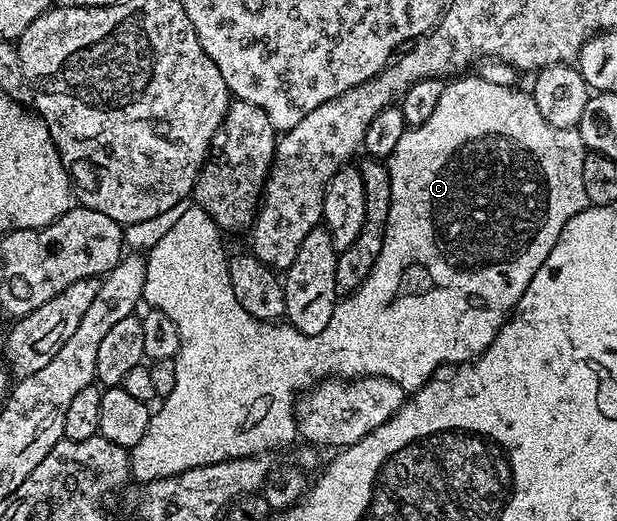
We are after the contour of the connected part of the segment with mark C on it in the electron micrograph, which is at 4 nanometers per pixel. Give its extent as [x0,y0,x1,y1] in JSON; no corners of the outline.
[128,75,588,482]

